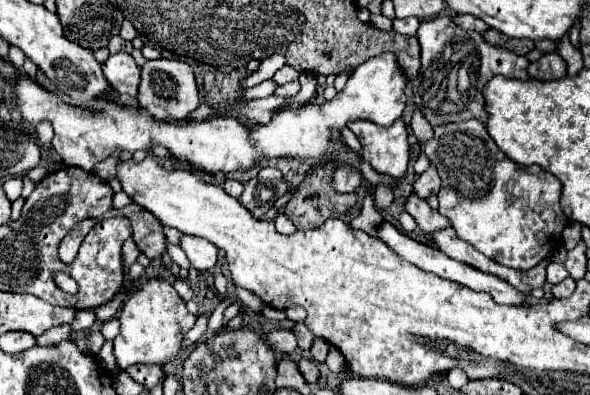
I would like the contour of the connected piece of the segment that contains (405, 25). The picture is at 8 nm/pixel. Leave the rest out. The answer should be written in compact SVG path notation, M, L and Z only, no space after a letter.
M408 17L408 19L392 19L392 23L394 23L394 31L398 31L398 33L402 33L402 35L416 35L416 31L418 31L418 25L420 25L420 21L416 19L416 17Z

